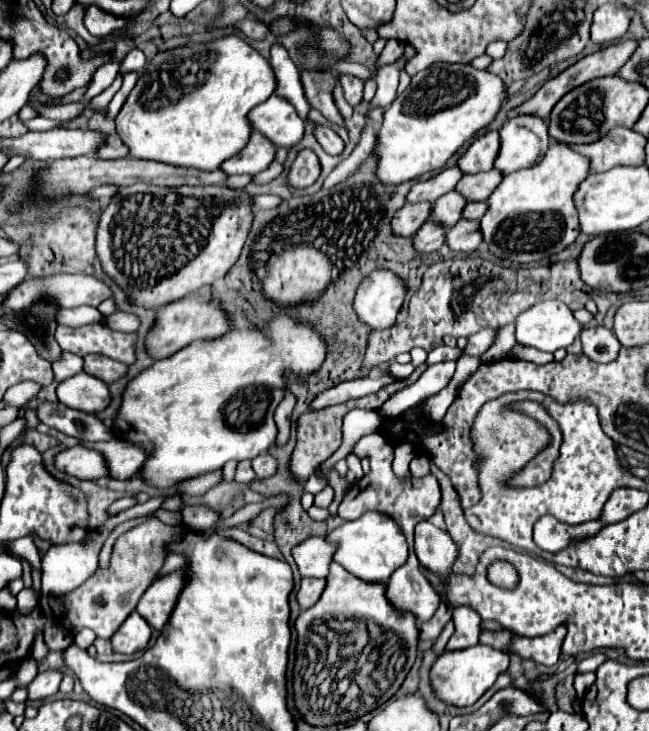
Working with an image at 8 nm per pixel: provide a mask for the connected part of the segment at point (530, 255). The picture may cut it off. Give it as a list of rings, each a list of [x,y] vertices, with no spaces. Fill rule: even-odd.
[[[552,143],[548,147],[544,159],[540,163],[536,163],[534,167],[520,169],[520,171],[506,175],[500,181],[500,187],[496,187],[496,191],[488,197],[488,201],[486,201],[488,211],[480,219],[480,231],[482,231],[488,251],[498,261],[506,261],[510,265],[528,265],[528,263],[542,261],[542,259],[566,249],[580,233],[572,195],[578,189],[578,185],[586,179],[586,175],[588,175],[588,159],[578,155],[564,143]]]

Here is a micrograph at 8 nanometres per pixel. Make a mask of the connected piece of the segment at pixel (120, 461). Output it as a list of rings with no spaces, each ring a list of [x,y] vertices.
[[[110,439],[104,443],[82,443],[84,447],[92,447],[108,459],[108,477],[112,479],[128,479],[132,477],[146,459],[146,453],[140,445],[134,445],[124,439]]]

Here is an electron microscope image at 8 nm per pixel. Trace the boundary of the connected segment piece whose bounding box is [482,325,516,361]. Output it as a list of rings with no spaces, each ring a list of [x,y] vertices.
[[[506,325],[500,329],[494,345],[482,355],[482,361],[492,361],[492,359],[500,359],[504,355],[508,355],[508,351],[512,351],[512,347],[516,345],[516,337],[514,337],[514,329],[512,325]]]

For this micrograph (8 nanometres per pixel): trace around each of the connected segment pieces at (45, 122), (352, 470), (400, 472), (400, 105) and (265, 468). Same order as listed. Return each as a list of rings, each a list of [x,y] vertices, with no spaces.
[[[34,117],[30,121],[24,121],[26,129],[30,131],[46,131],[46,129],[52,129],[52,127],[58,127],[60,121],[50,121],[50,119],[44,119],[44,117]]]
[[[351,453],[347,456],[346,460],[349,470],[348,477],[357,477],[356,480],[360,480],[364,476],[360,459]]]
[[[400,443],[394,447],[394,463],[392,463],[392,469],[394,469],[394,475],[400,479],[400,481],[406,481],[410,477],[410,461],[414,459],[416,451],[412,451],[412,445],[408,443]]]
[[[434,63],[416,73],[404,93],[384,113],[378,141],[372,151],[376,157],[376,177],[380,183],[400,185],[428,171],[442,169],[444,163],[482,127],[486,127],[506,99],[500,77],[462,63]]]
[[[264,453],[264,455],[258,455],[252,461],[252,467],[254,467],[258,479],[268,479],[268,477],[272,477],[276,473],[276,459],[270,457],[268,453]]]

